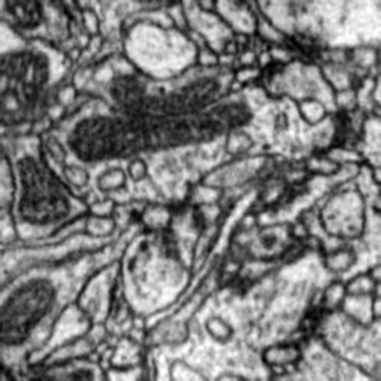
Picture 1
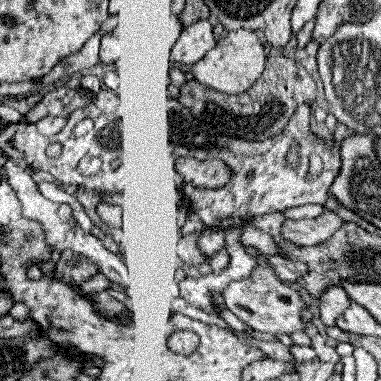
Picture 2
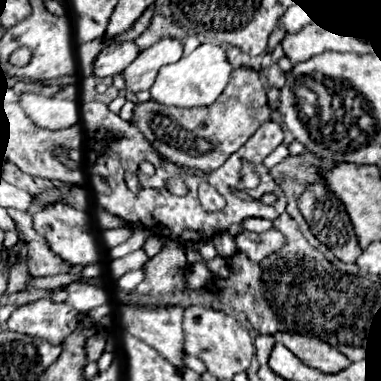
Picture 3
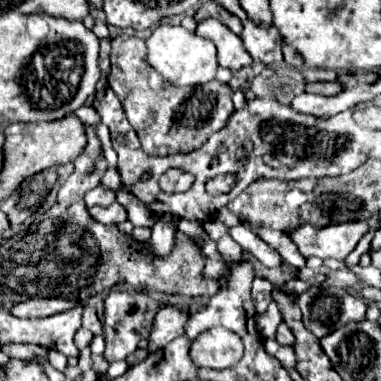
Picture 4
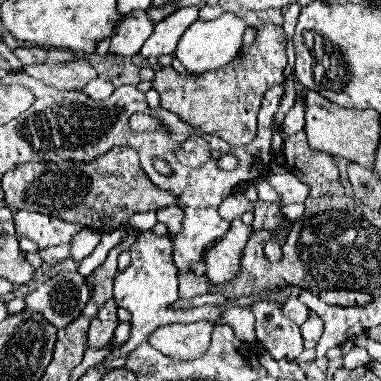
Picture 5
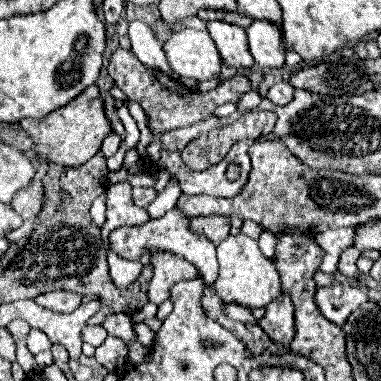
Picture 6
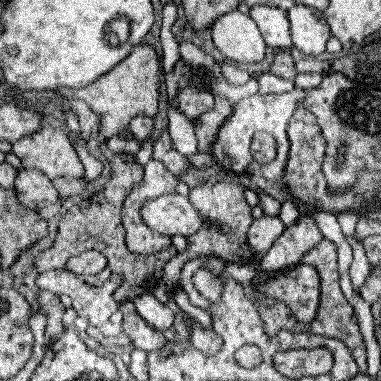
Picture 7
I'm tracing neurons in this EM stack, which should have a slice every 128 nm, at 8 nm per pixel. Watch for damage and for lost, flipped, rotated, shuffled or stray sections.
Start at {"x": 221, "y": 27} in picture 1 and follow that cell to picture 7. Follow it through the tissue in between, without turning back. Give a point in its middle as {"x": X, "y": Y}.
{"x": 274, "y": 26}

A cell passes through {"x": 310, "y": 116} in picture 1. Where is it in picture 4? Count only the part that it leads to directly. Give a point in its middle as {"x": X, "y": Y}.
{"x": 305, "y": 102}

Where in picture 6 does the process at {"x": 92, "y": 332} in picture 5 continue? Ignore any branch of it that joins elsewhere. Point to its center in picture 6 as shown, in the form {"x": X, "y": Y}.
{"x": 278, "y": 320}

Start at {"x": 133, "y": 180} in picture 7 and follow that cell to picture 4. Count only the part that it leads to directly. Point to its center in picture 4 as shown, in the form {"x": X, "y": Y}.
{"x": 65, "y": 253}

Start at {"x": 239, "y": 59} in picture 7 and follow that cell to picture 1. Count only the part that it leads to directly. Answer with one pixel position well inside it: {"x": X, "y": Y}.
{"x": 160, "y": 54}

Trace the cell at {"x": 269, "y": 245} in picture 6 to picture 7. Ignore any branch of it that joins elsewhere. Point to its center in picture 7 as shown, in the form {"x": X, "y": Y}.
{"x": 287, "y": 213}

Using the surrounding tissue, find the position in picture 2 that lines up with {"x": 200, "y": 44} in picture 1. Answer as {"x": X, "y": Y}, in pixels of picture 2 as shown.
{"x": 203, "y": 56}

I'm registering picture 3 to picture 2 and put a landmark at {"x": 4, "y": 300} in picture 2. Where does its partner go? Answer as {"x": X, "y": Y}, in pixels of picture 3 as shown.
{"x": 35, "y": 298}

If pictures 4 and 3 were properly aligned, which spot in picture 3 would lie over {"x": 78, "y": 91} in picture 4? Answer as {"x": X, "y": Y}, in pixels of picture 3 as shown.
{"x": 293, "y": 125}

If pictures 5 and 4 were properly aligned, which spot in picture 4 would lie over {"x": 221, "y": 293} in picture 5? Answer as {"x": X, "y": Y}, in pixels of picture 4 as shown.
{"x": 170, "y": 305}

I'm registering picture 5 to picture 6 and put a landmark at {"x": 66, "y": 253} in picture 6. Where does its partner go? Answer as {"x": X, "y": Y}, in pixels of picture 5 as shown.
{"x": 331, "y": 244}

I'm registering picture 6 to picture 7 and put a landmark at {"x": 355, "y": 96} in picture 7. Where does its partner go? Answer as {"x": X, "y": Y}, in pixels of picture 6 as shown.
{"x": 319, "y": 112}

